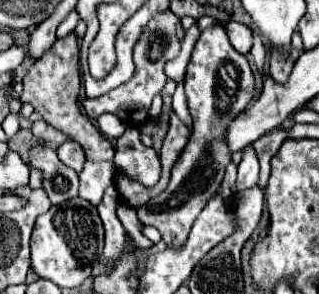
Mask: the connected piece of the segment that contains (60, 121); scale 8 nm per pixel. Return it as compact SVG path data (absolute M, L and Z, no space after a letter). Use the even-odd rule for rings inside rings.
M74 33L56 39L52 49L32 65L32 69L26 73L22 85L24 91L20 95L22 103L30 103L34 111L52 127L60 129L64 135L68 135L72 141L78 141L88 161L112 161L114 157L114 145L96 129L96 125L82 115L78 107L78 93L80 93L80 51L78 51L78 38Z

